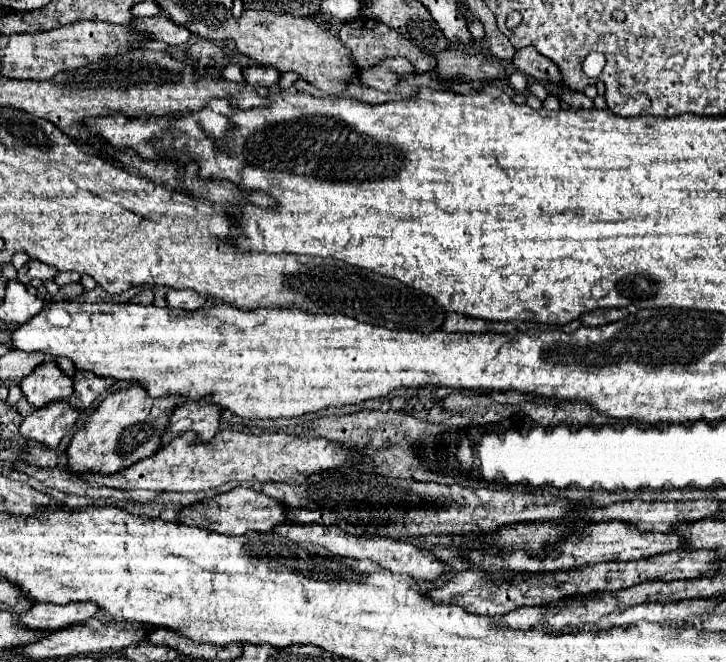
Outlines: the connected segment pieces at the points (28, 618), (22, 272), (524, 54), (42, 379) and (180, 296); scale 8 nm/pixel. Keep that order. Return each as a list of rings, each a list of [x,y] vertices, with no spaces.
[[[67,603],[67,605],[31,605],[19,615],[21,625],[27,629],[55,629],[55,625],[79,625],[97,613],[95,605]]]
[[[27,261],[19,271],[19,281],[21,283],[29,283],[33,279],[41,279],[41,281],[53,281],[53,277],[59,273],[57,269],[51,269],[51,265],[43,265],[39,261]]]
[[[535,47],[519,49],[513,57],[513,65],[521,73],[525,73],[525,75],[541,81],[541,83],[547,83],[547,81],[559,83],[561,81],[561,73],[559,73],[557,65],[551,59],[543,57]]]
[[[43,361],[33,373],[23,377],[19,387],[27,401],[39,409],[53,401],[67,401],[73,393],[73,379],[63,373],[55,361]]]
[[[169,289],[167,295],[167,305],[177,307],[177,309],[201,309],[205,305],[205,297],[195,293],[195,291],[179,291],[179,289]]]

